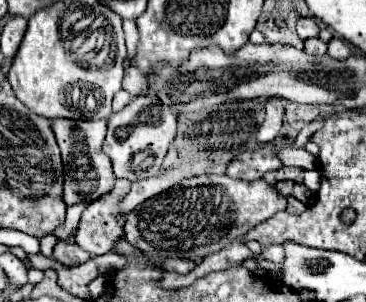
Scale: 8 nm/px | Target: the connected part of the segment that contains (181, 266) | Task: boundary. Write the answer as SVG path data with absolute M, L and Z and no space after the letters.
M161 260L161 266L167 266L169 272L177 272L177 274L187 274L187 272L191 272L191 270L197 268L197 264L189 262L189 260L177 260L177 262L173 262L173 260Z

